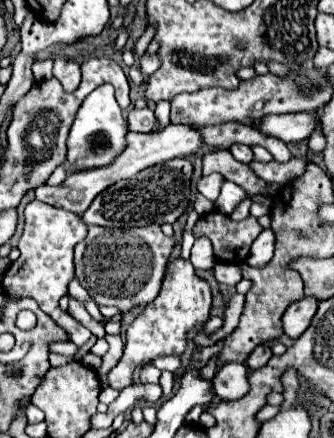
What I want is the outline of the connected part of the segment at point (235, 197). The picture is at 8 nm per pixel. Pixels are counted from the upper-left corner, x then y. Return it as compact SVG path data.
M223 182L223 188L221 188L221 194L219 194L219 198L215 200L215 208L219 210L219 212L223 212L223 214L231 214L233 212L233 208L245 198L247 194L237 186L237 184L233 184L233 182Z

